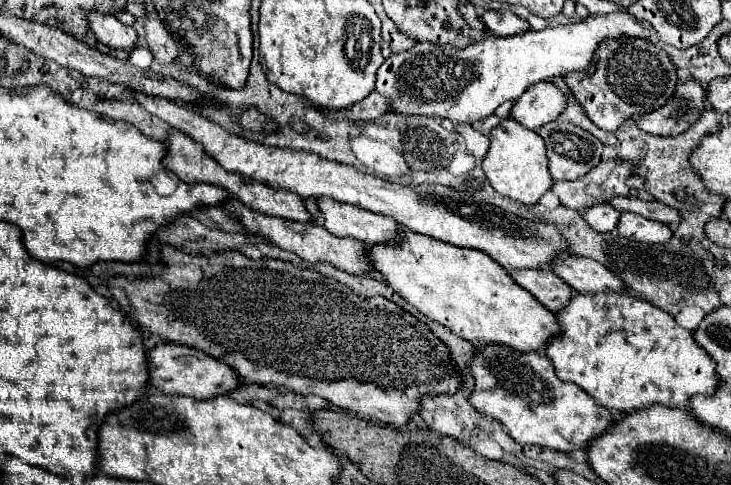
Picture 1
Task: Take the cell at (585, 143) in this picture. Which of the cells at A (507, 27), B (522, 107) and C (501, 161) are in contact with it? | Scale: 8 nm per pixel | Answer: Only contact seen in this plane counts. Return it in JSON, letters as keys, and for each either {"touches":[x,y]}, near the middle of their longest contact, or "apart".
{"A":"apart","B":{"touches":[548,122]},"C":{"touches":[546,155]}}

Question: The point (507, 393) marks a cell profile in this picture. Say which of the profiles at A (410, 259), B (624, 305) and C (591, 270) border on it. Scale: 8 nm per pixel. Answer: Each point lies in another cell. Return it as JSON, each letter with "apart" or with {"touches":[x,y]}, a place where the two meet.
{"A":{"touches":[507,345]},"B":{"touches":[575,384]},"C":"apart"}

